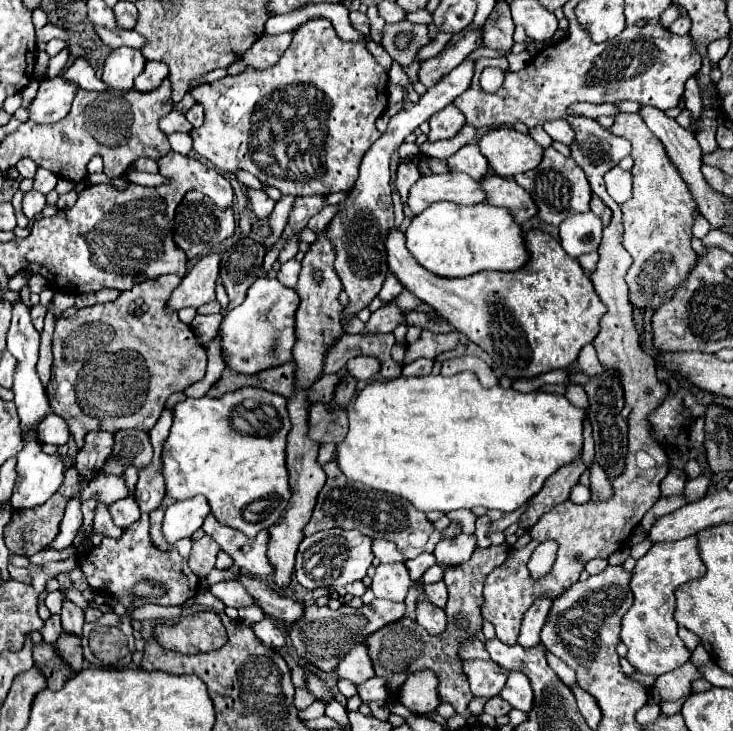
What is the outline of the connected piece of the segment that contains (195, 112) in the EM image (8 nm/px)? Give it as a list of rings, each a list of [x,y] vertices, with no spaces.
[[[196,103],[194,107],[190,107],[190,109],[186,111],[186,119],[188,119],[194,127],[200,127],[202,121],[204,121],[204,109]]]

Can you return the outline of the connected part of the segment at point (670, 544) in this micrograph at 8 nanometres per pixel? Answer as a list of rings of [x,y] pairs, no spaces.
[[[684,537],[680,541],[660,541],[650,547],[650,551],[638,559],[630,589],[634,593],[634,605],[622,617],[620,639],[628,647],[626,659],[636,667],[638,673],[646,675],[664,675],[672,669],[678,669],[690,659],[690,649],[678,637],[678,625],[674,621],[674,591],[678,585],[700,579],[706,573],[706,567],[698,553],[698,539]]]

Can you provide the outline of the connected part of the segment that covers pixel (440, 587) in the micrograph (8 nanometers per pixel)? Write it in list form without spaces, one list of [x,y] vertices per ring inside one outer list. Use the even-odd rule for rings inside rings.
[[[442,581],[432,583],[432,585],[426,585],[424,587],[424,595],[436,607],[444,607],[446,605],[446,599],[448,599],[448,591],[446,591],[446,585]]]

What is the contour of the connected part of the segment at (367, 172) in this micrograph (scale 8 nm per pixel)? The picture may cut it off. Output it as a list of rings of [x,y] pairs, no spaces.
[[[466,59],[456,69],[452,69],[446,77],[442,77],[434,87],[430,87],[416,105],[410,109],[402,109],[398,115],[394,115],[388,123],[386,133],[366,151],[362,165],[360,165],[360,177],[354,185],[354,189],[348,193],[344,201],[338,203],[336,217],[328,223],[326,235],[332,241],[336,259],[334,269],[338,277],[342,279],[344,291],[350,297],[350,305],[344,311],[342,323],[348,323],[356,317],[356,311],[368,307],[368,303],[380,293],[382,281],[388,273],[386,263],[386,249],[384,249],[384,237],[388,237],[390,229],[394,227],[394,213],[392,213],[392,193],[390,193],[390,157],[402,145],[404,137],[410,135],[422,121],[428,121],[436,111],[444,109],[448,103],[452,103],[460,93],[464,93],[470,87],[474,75],[474,61]]]

